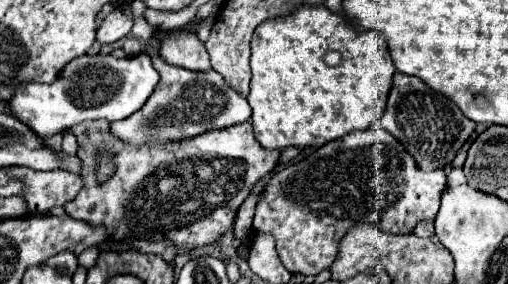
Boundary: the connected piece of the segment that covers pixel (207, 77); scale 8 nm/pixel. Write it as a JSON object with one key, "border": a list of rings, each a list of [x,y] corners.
{"border":[[[150,50],[148,54],[152,56],[152,64],[160,74],[160,82],[158,88],[152,92],[150,100],[146,100],[146,104],[138,112],[134,112],[134,116],[120,122],[112,122],[112,134],[120,140],[130,142],[134,146],[164,144],[168,140],[192,138],[208,130],[228,128],[250,120],[252,108],[242,96],[238,96],[236,90],[232,90],[224,82],[218,72],[188,72],[184,68],[166,64],[156,50]]]}

